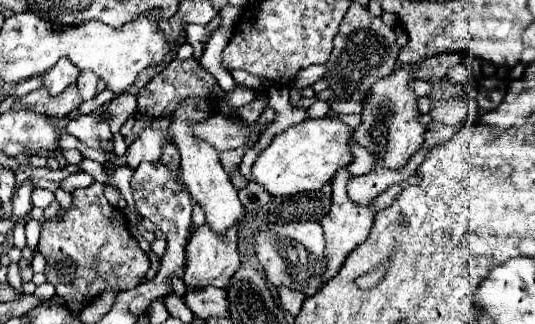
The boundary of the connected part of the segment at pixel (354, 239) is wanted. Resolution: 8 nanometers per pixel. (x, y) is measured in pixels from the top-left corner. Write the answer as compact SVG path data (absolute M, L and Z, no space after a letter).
M340 168L336 172L336 176L332 178L332 208L330 212L324 216L322 220L322 226L324 226L324 238L326 238L326 260L328 260L328 270L326 270L326 278L332 278L342 262L346 260L346 256L358 246L362 244L366 238L368 238L368 232L372 228L372 220L374 220L374 206L372 204L354 204L354 200L348 198L348 192L346 192L346 184L350 180L350 172L348 168Z

